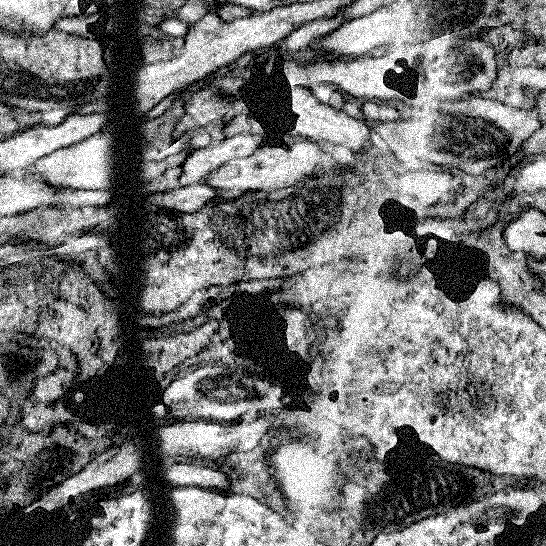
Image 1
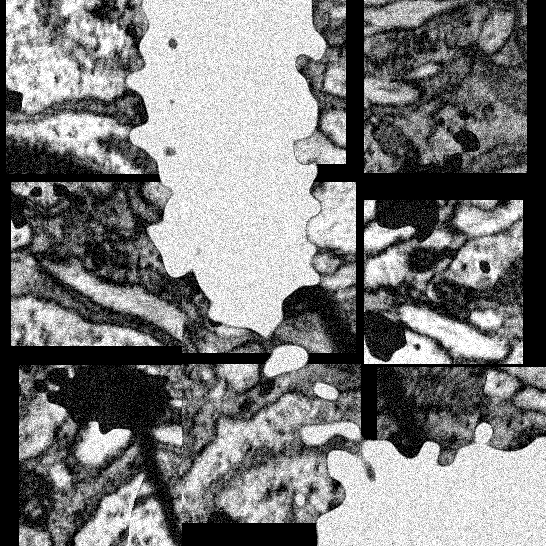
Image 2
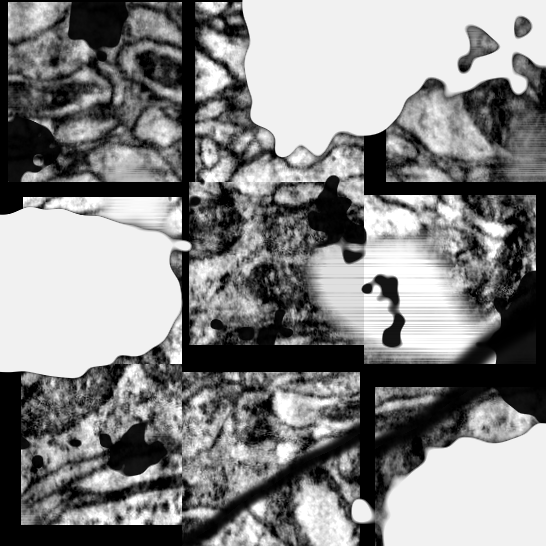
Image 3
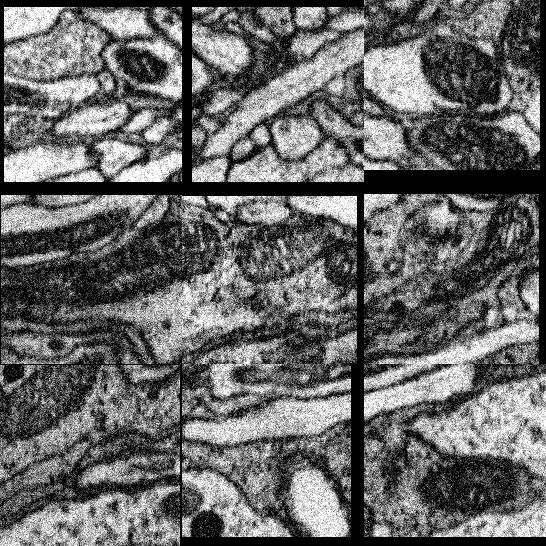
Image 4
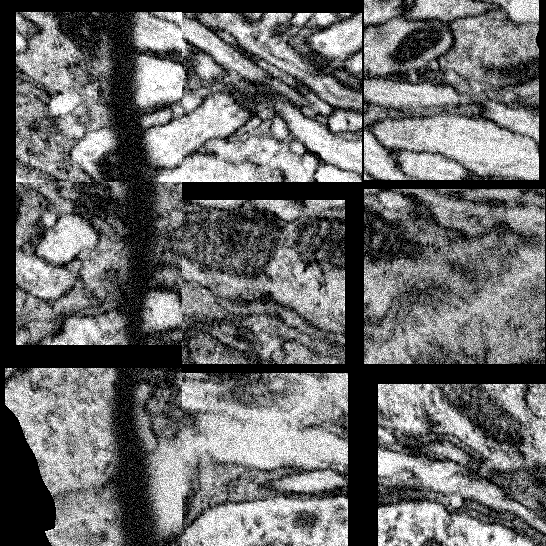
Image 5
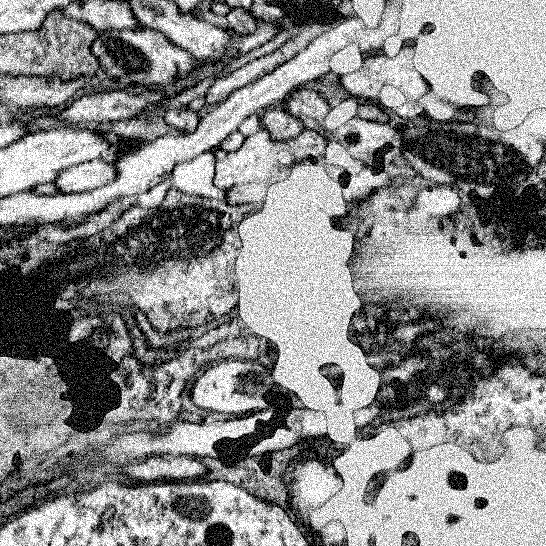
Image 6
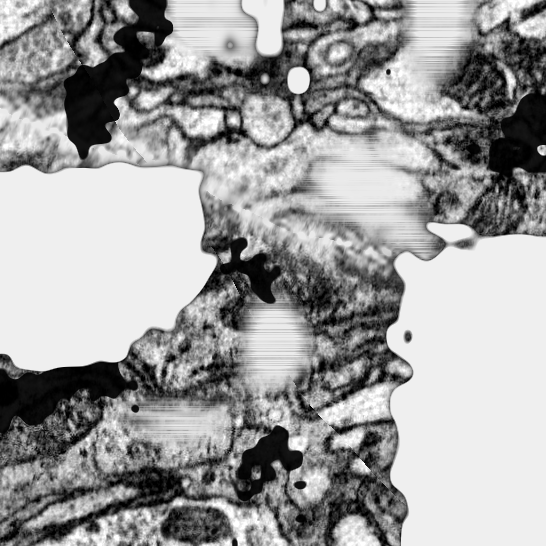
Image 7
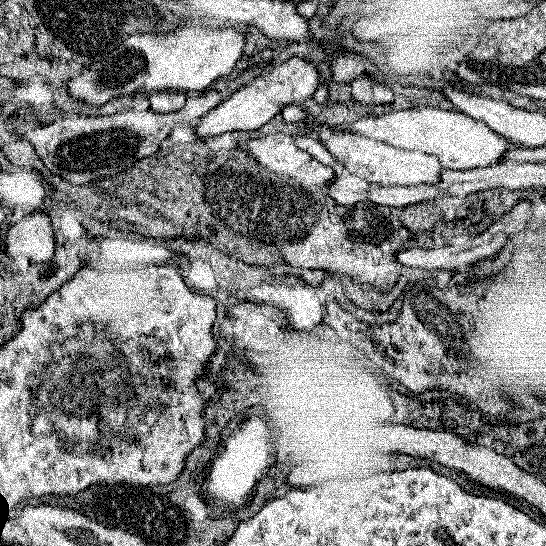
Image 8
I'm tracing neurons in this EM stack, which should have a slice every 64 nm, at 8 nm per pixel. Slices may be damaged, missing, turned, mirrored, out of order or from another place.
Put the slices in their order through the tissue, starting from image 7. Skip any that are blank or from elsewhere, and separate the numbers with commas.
7, 3, 4, 6, 5, 1, 8, 2

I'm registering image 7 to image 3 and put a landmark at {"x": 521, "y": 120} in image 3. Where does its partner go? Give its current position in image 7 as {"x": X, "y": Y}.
{"x": 471, "y": 75}

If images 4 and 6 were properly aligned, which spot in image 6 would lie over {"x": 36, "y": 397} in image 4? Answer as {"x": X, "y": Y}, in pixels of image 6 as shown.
{"x": 38, "y": 396}

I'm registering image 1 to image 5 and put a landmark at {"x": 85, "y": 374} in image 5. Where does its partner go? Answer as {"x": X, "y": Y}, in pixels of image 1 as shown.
{"x": 504, "y": 357}

